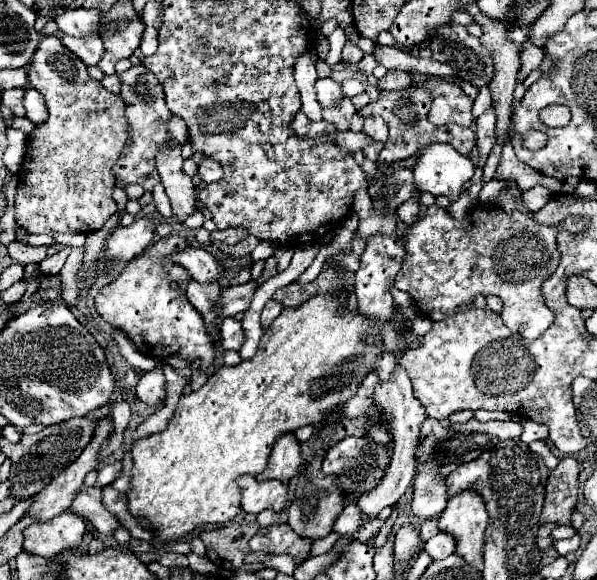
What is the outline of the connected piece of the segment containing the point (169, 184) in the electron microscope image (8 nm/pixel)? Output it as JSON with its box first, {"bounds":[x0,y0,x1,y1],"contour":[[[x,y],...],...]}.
{"bounds":[157,146,197,224],"contour":[[[163,146],[157,154],[157,170],[161,176],[161,184],[171,200],[173,218],[175,222],[183,224],[185,218],[189,218],[197,206],[195,206],[195,186],[191,182],[191,176],[187,176],[181,168],[181,146]]]}

